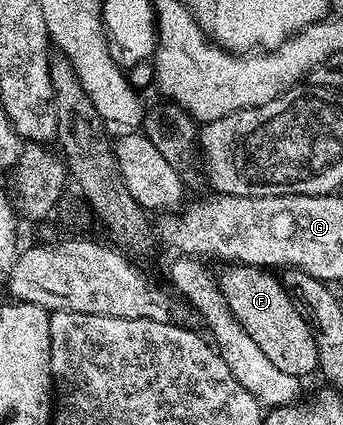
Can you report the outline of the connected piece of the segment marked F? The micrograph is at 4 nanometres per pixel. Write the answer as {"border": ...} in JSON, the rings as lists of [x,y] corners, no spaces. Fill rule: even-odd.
{"border":[[[232,263],[228,270],[219,278],[220,290],[224,293],[226,303],[246,327],[246,331],[262,347],[263,353],[286,375],[294,375],[301,379],[307,379],[311,373],[317,372],[320,364],[318,357],[318,343],[314,343],[312,328],[306,323],[306,319],[298,311],[298,307],[292,301],[288,289],[275,272],[258,265],[241,265]]]}

